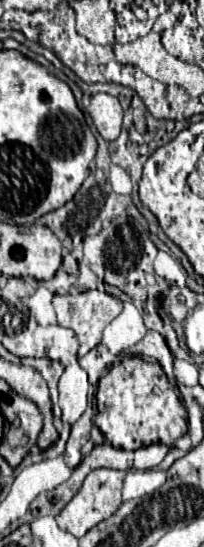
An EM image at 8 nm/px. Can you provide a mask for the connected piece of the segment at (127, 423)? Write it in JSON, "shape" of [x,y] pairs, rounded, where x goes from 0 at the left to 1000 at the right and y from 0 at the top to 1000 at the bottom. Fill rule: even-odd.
{"shape":[[[676,651],[598,654],[588,665],[549,669],[490,691],[471,731],[480,757],[461,764],[461,775],[500,782],[500,793],[559,819],[676,823],[735,812],[853,815],[853,808],[922,786],[912,746],[892,742],[853,706],[804,687],[784,665],[716,662]]]}

